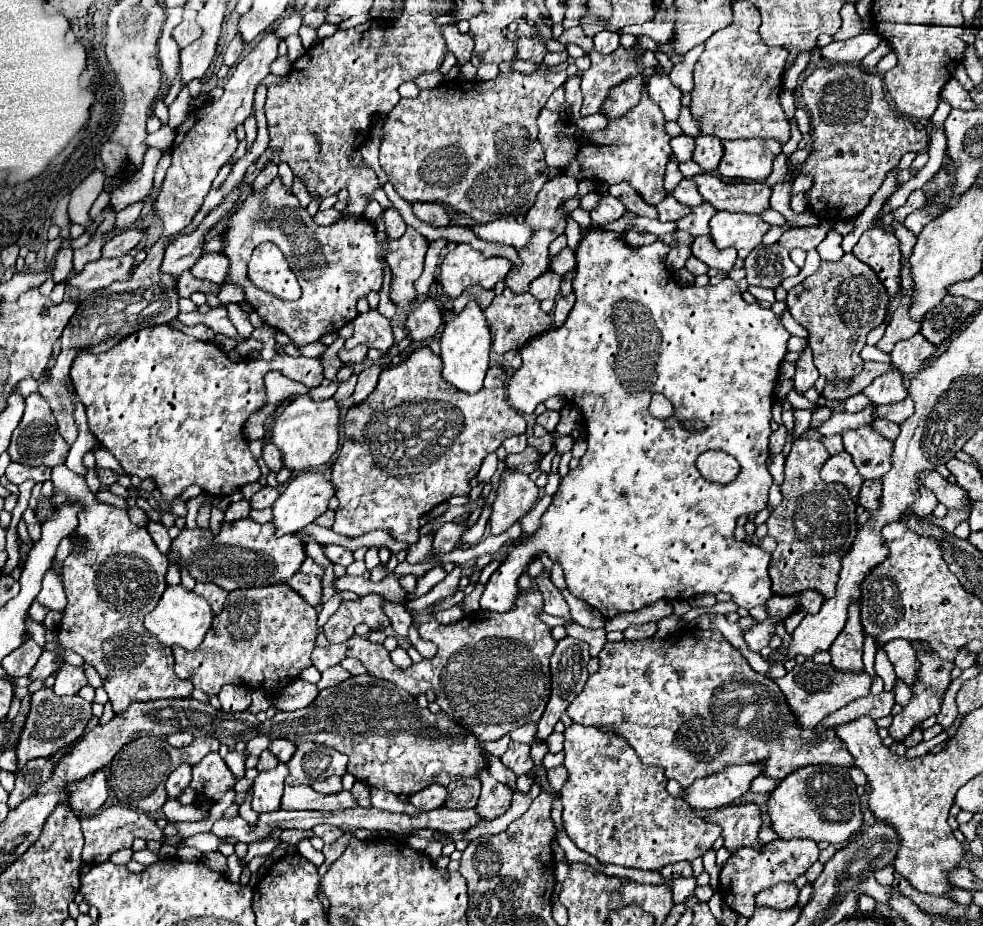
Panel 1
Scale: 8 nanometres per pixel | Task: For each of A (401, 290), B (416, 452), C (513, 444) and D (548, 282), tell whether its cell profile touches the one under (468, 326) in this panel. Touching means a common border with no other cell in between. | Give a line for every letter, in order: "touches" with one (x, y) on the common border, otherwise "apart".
A: apart
B: touches (455, 386)
C: apart
D: apart

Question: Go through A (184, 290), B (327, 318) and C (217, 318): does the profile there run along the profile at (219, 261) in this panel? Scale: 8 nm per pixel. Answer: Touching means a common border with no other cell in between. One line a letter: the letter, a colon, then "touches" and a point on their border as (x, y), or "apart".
A: touches (203, 279)
B: touches (228, 265)
C: apart

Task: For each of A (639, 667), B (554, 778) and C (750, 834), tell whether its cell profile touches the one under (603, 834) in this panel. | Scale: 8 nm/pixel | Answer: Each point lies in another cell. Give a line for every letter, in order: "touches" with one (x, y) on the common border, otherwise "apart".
A: touches (629, 746)
B: touches (567, 778)
C: touches (713, 822)

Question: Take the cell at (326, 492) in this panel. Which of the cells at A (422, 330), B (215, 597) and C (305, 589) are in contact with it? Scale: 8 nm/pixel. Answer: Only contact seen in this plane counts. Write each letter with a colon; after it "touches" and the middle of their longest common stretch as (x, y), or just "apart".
A: apart
B: apart
C: apart

